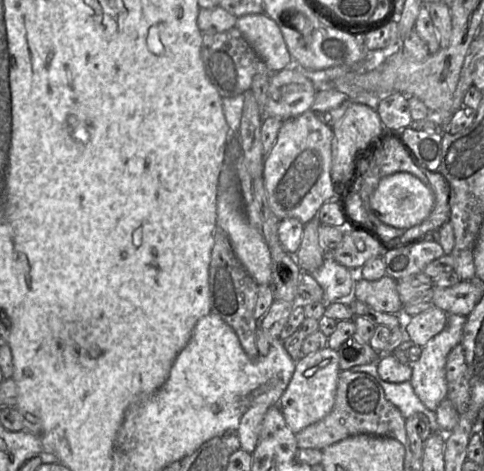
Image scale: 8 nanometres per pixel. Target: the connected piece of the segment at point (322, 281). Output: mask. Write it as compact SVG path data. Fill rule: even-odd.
M327 254L322 266L311 275L324 292L323 302L345 301L352 296L355 272L339 264Z

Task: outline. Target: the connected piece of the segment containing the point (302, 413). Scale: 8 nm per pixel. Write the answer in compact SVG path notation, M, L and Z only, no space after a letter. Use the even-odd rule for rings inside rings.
M328 346L296 362L294 374L279 401L279 407L290 430L297 434L322 420L333 409L340 373L338 351Z

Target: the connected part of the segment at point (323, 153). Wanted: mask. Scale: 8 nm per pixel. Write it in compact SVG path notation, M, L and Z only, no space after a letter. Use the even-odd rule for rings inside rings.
M311 109L282 122L276 141L265 157L263 172L268 203L279 220L297 218L305 225L317 218L325 202L335 198L332 159L332 127L320 120Z

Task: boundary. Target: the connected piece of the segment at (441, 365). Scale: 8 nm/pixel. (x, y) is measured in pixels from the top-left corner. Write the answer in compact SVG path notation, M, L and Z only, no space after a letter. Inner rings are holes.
M449 315L447 325L444 329L422 347L419 359L414 363L408 364L412 368L412 375L409 381L415 394L432 411L435 411L439 404L447 398L446 361L450 351L461 343L466 320L467 316Z

